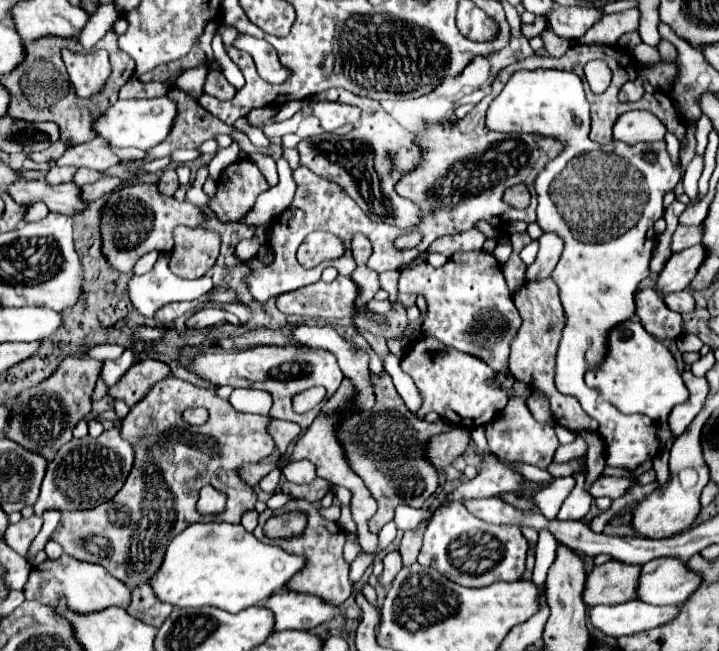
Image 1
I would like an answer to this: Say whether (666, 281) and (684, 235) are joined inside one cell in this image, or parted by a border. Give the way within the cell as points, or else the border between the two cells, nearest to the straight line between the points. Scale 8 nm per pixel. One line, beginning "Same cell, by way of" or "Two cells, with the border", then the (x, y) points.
Two cells, with the border (672, 252), (680, 252), (681, 250), (686, 250), (691, 246), (695, 246), (695, 244), (702, 243)

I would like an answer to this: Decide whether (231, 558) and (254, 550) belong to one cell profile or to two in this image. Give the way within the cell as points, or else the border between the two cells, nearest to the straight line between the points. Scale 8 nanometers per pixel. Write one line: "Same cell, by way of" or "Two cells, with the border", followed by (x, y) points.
Same cell, by way of (241, 551)

